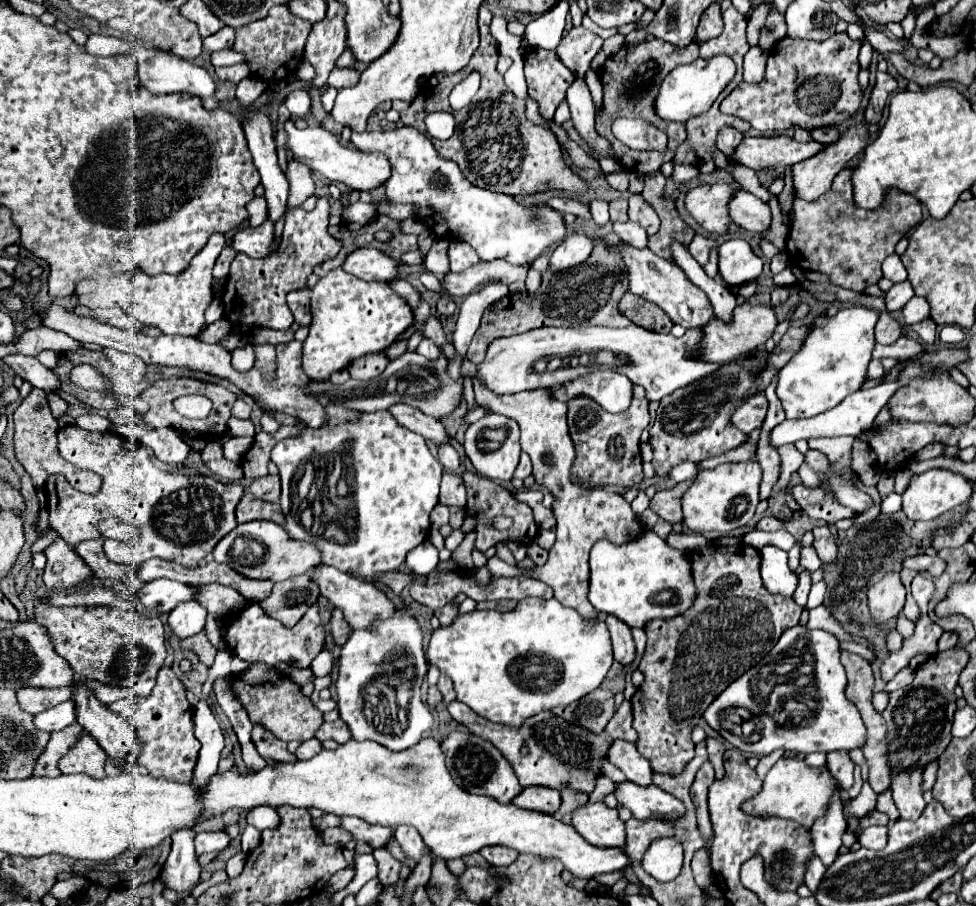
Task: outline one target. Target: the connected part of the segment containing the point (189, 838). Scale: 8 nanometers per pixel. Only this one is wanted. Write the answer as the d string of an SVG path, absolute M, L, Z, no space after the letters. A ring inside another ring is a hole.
M192 824L172 832L172 850L160 874L166 888L190 890L192 884L200 878L200 866L194 854L196 826L198 824Z

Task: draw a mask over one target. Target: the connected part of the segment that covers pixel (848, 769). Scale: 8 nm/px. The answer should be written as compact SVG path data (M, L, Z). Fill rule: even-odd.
M836 750L836 752L828 752L828 762L826 762L826 768L830 770L830 774L836 778L836 782L840 784L842 788L842 794L846 798L846 792L850 790L852 786L852 770L854 770L854 762L850 760L848 752L844 750Z

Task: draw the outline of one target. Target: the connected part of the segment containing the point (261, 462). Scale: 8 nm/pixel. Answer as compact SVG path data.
M282 425L274 434L268 432L256 432L252 448L242 458L242 470L244 478L258 478L268 474L268 462L270 462L270 450L272 446L284 438L298 436L300 430L296 426Z

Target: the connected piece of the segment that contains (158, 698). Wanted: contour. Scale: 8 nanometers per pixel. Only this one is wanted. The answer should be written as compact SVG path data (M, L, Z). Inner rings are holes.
M162 667L152 694L146 698L124 698L108 706L112 712L116 712L128 722L136 740L142 742L140 766L148 768L148 772L156 778L164 776L170 780L188 782L192 776L192 768L196 766L200 742L194 736L192 706L186 698L186 692L186 686L178 680L172 669Z

